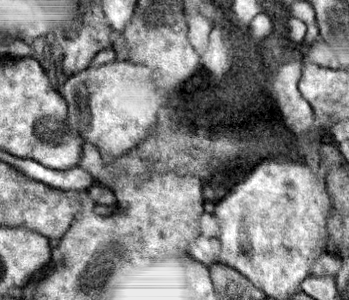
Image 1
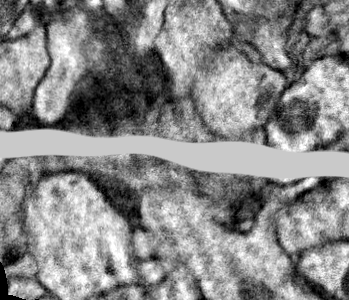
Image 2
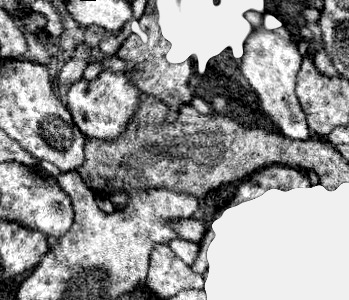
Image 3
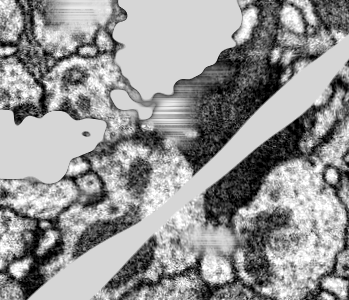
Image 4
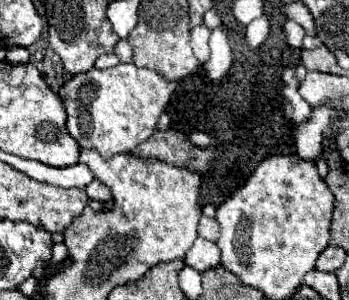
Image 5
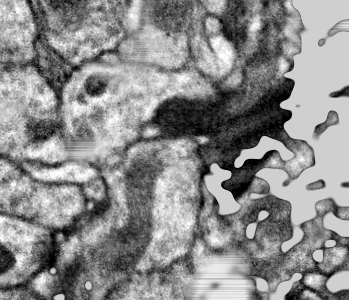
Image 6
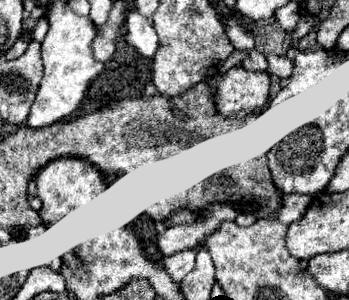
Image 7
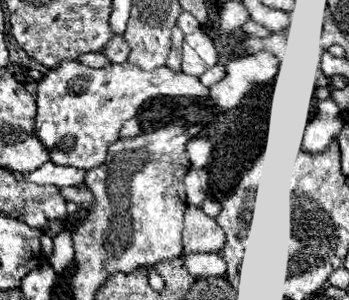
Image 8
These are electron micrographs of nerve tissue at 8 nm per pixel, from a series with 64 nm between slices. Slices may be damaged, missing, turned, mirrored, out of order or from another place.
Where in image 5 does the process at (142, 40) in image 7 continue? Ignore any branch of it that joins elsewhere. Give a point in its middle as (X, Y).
(218, 66)

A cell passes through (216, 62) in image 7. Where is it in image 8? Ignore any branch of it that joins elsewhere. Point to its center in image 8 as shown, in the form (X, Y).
(155, 9)

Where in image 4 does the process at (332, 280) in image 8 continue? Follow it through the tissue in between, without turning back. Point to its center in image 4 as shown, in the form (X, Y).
(339, 287)

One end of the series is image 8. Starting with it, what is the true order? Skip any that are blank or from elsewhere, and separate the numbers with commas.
8, 6, 4, 5, 1, 2, 3, 7

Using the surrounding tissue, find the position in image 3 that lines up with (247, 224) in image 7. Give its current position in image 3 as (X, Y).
(106, 211)

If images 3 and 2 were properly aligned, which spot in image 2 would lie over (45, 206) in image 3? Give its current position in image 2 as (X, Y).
(309, 227)

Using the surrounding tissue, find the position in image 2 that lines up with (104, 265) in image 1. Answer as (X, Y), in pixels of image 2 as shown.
(244, 284)

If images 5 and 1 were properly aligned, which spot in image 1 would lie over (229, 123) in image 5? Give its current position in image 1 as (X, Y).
(230, 125)

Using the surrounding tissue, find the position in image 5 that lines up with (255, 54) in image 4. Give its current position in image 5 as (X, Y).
(265, 65)

